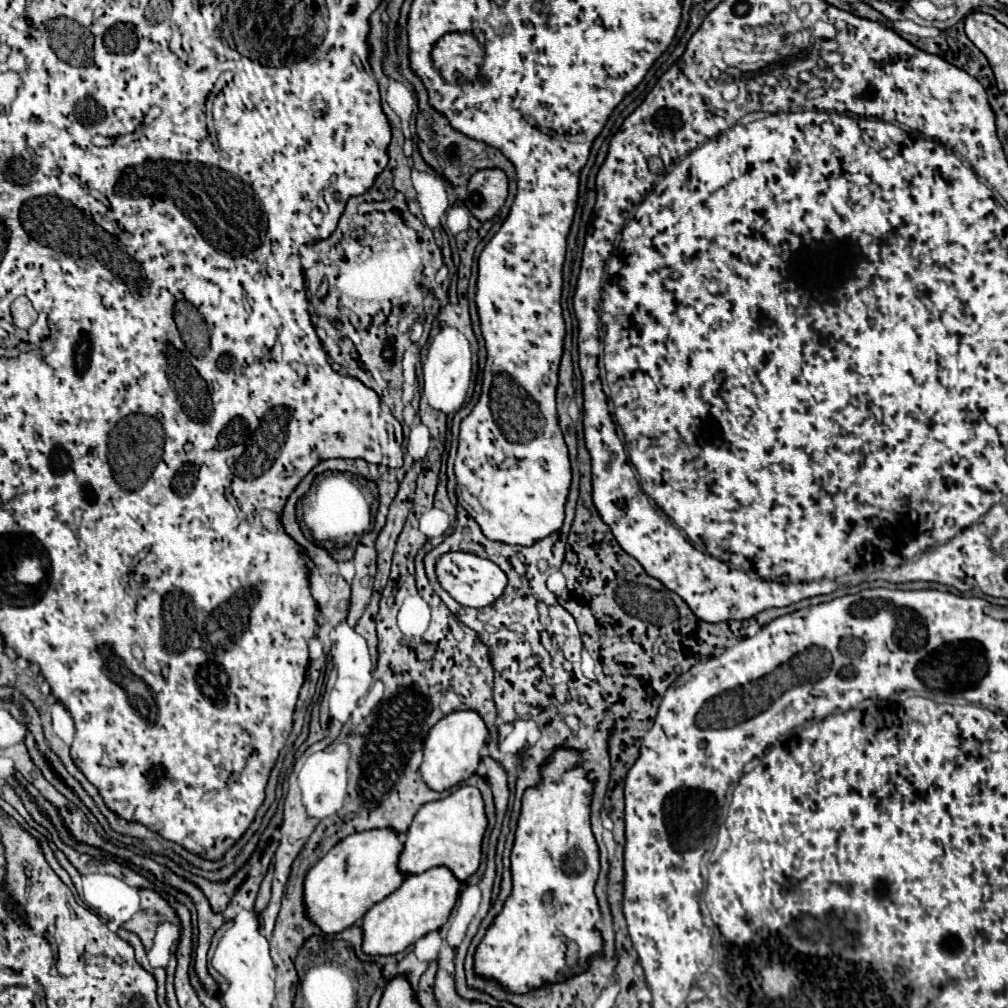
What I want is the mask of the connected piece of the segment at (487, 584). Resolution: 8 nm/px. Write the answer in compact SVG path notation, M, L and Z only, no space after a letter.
M448 552L442 554L436 562L436 576L440 586L462 606L472 606L472 608L484 608L490 606L506 588L506 574L490 560L468 554L468 552Z

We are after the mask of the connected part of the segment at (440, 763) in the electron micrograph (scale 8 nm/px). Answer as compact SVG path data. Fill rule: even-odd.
M458 710L438 720L424 740L424 760L420 764L422 780L428 788L442 792L468 780L480 764L480 748L488 738L488 728L482 718L472 710Z

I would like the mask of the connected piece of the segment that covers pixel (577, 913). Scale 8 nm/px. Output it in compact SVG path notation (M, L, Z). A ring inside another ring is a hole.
M558 746L548 762L540 766L540 782L526 788L522 796L522 810L510 854L512 894L506 898L502 912L492 920L474 954L474 972L484 980L498 982L512 994L528 994L536 988L542 988L544 984L556 984L560 974L570 974L570 952L580 952L580 966L576 972L582 970L586 960L602 956L604 940L598 930L600 906L594 894L594 884L600 872L600 852L590 830L590 802L594 782L588 778L588 770L584 770L582 764L584 754L580 750Z

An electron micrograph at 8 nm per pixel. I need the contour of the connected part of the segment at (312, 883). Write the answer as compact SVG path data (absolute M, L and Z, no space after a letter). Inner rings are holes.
M366 830L340 840L304 878L304 912L324 934L338 934L354 926L380 900L390 896L404 880L398 872L402 842L392 830Z

